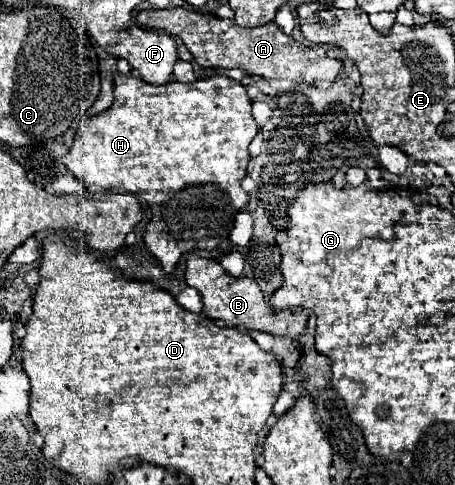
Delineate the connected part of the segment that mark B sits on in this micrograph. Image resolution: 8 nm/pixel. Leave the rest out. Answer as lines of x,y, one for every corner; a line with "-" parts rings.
195,254
187,260
187,272
185,272
187,286
199,290
203,298
203,312
211,320
221,320
225,326
231,328
245,328
247,332
259,330
281,338
297,340
301,334
305,334
307,316
305,314
293,314
293,316
281,316
271,310
271,306
263,300
263,294
253,278
233,278
229,276
219,262
199,258

